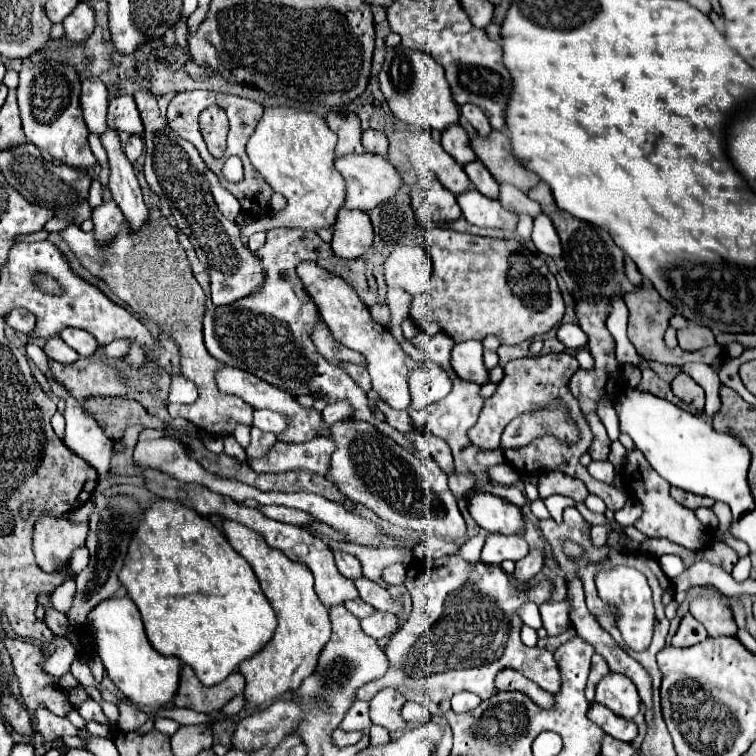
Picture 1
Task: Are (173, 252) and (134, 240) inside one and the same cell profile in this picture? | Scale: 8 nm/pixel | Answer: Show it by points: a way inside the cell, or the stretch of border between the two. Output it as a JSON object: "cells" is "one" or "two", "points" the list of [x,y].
{"cells":"one","points":[[154,248]]}

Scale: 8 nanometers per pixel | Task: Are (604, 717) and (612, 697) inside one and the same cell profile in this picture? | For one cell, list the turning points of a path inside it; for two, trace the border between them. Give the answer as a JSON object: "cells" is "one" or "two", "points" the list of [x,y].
{"cells":"two","points":[[595,701],[598,704],[610,708],[610,710],[612,710],[614,714],[617,714],[618,716],[623,716],[628,720],[633,720]]}

